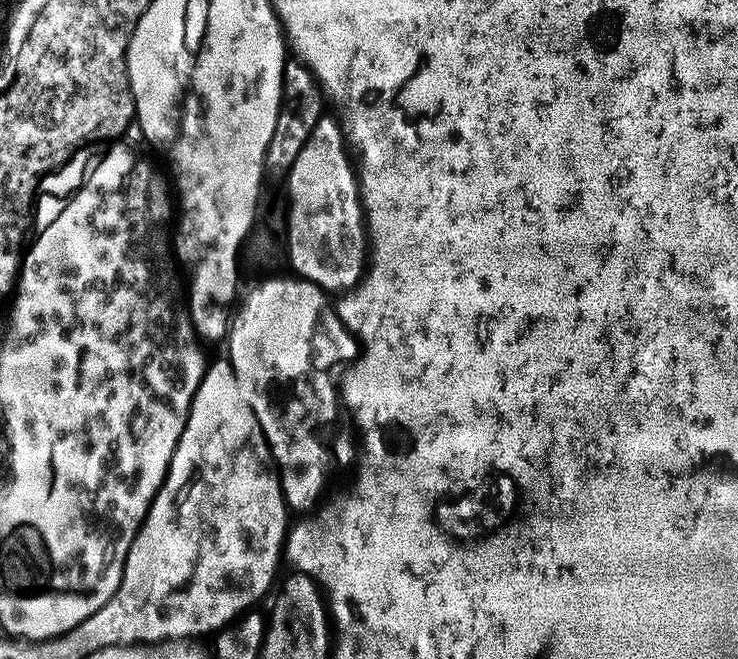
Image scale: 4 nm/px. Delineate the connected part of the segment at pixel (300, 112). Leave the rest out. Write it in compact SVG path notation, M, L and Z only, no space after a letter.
M289 58L284 64L282 90L284 93L278 110L278 122L274 125L274 138L270 138L270 146L266 150L264 166L269 173L287 174L320 118L325 115L326 97L316 80L316 75L295 58Z

